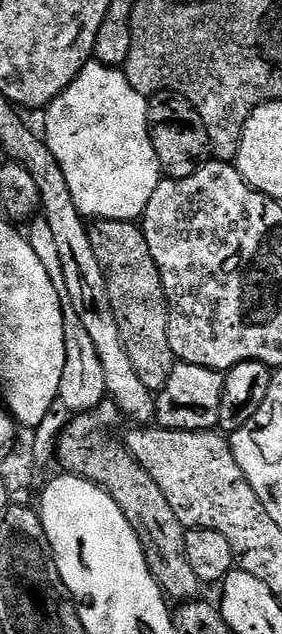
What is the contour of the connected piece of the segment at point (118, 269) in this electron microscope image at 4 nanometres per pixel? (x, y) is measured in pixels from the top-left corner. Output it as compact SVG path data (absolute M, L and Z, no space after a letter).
M100 220L96 228L99 229L91 232L91 241L107 279L109 300L115 311L115 321L119 324L129 358L144 386L152 390L163 388L165 382L169 382L169 376L173 374L177 361L169 342L171 309L167 307L167 295L163 289L157 262L149 250L149 242L145 238L142 227L130 220Z

